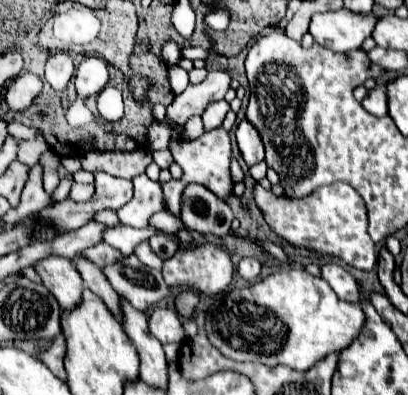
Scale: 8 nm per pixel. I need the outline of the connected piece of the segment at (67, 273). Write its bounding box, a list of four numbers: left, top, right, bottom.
[35,255,85,311]

